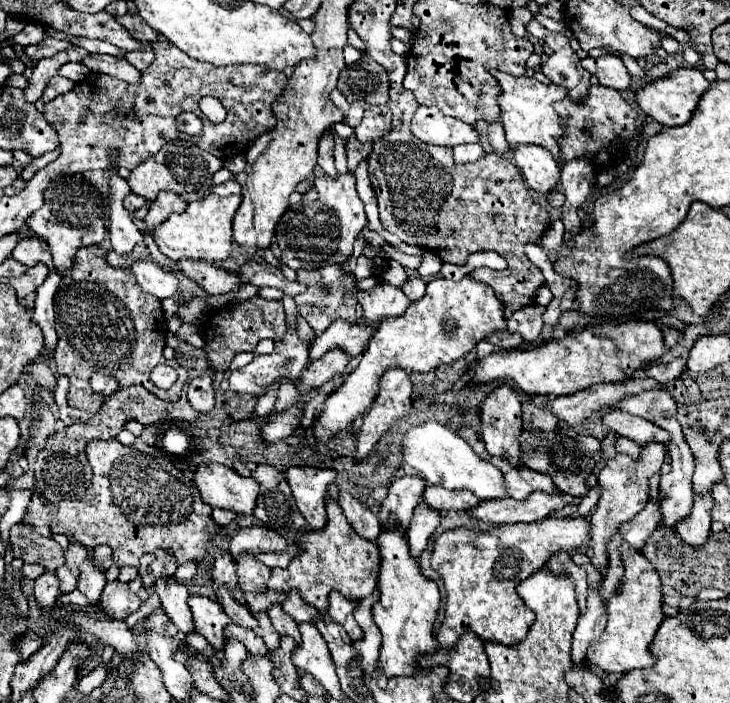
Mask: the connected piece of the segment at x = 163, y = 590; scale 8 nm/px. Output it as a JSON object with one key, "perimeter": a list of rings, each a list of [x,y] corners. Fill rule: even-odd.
{"perimeter":[[[159,578],[153,582],[155,592],[161,598],[163,610],[167,612],[167,616],[171,618],[171,622],[179,628],[181,634],[189,634],[193,632],[193,620],[191,620],[191,612],[187,606],[189,600],[189,590],[185,588],[183,582],[175,580],[175,578]]]}

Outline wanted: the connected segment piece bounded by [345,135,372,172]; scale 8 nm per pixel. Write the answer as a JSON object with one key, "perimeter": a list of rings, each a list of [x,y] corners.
{"perimeter":[[[351,135],[351,138],[347,138],[345,150],[347,150],[347,164],[349,164],[349,170],[351,170],[351,172],[355,172],[357,164],[367,156],[367,152],[369,152],[371,148],[371,143],[361,143],[354,135]]]}

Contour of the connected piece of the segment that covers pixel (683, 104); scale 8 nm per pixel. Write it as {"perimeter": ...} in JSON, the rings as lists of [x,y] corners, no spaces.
{"perimeter":[[[677,68],[673,72],[669,72],[663,78],[657,78],[653,82],[647,82],[645,86],[641,86],[639,90],[635,90],[635,102],[639,104],[639,108],[651,116],[653,120],[657,120],[663,126],[683,126],[689,122],[701,94],[709,88],[709,82],[705,80],[701,70],[695,68]]]}

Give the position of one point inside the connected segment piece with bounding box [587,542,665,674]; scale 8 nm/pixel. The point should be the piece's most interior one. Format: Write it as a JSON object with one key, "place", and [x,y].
{"place":[634,613]}

